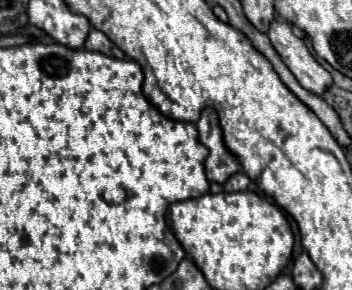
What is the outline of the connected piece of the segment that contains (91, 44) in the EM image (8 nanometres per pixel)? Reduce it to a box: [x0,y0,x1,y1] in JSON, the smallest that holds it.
[84,28,124,58]

